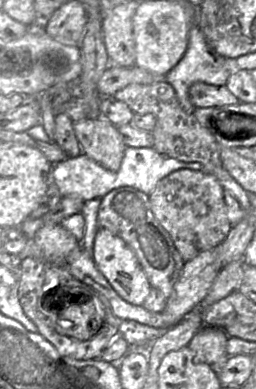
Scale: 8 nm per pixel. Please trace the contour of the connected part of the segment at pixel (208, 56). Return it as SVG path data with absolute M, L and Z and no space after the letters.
M192 24L188 33L188 46L181 60L164 76L176 94L181 108L192 113L195 108L189 99L189 88L196 82L203 82L214 86L225 86L229 77L239 71L237 61L234 58L220 57L208 46L203 33L196 24Z

